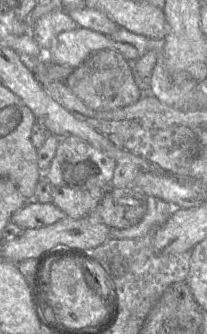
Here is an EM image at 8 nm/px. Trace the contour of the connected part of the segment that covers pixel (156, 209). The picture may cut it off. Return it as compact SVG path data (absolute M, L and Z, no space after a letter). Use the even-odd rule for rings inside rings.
M146 196L147 211L136 225L125 229L110 229L110 238L137 238L144 236L152 227L161 226L174 212L175 207L153 196Z

